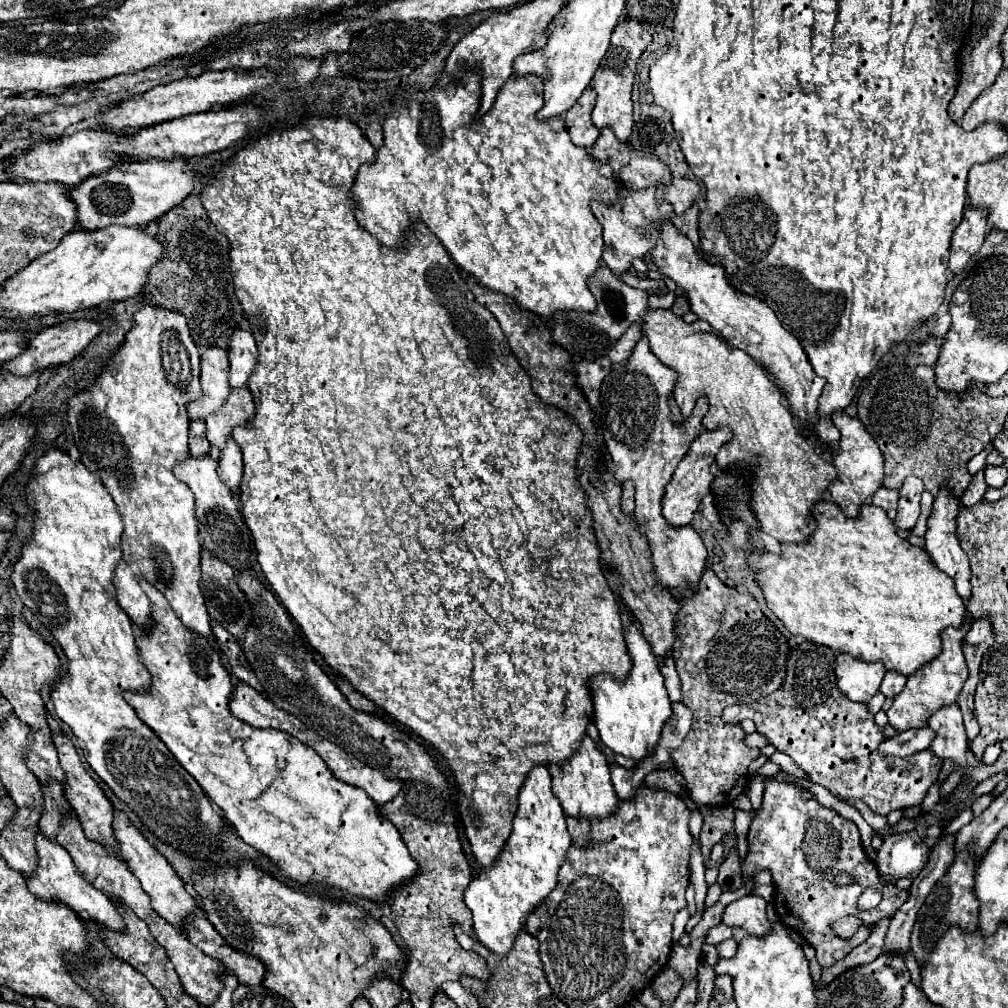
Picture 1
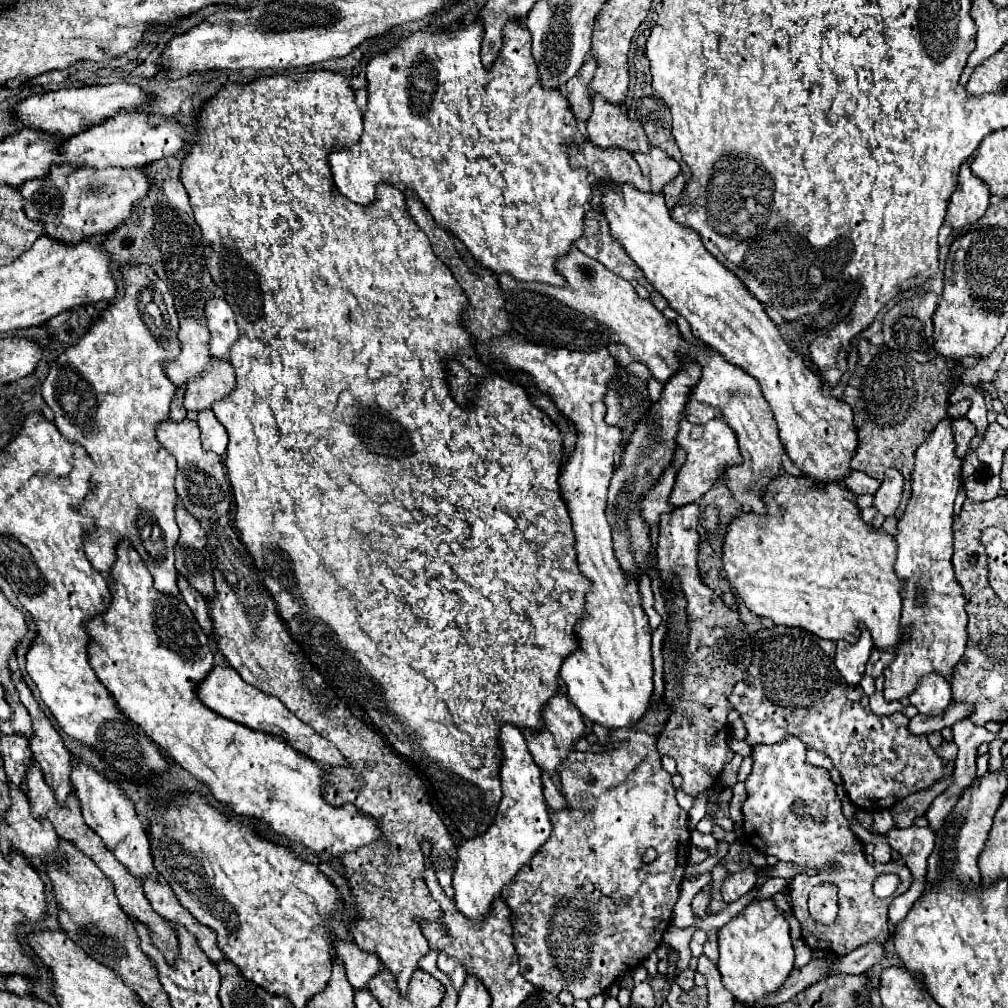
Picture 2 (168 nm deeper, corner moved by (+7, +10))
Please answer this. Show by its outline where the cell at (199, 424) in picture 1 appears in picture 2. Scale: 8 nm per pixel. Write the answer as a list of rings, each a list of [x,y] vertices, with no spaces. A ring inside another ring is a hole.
[[[178,388],[176,390],[176,396],[174,396],[174,402],[172,402],[172,410],[170,410],[170,418],[176,422],[180,422],[180,420],[186,420],[186,408],[184,408],[184,392],[186,390],[182,390],[182,388]]]

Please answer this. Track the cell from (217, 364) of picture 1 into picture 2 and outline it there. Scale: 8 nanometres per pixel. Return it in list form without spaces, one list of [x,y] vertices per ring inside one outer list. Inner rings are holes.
[[[182,318],[178,336],[182,352],[176,362],[168,362],[166,374],[176,386],[186,386],[192,378],[200,378],[208,368],[208,362],[212,362],[208,350],[210,334],[208,328],[198,324],[194,318]]]

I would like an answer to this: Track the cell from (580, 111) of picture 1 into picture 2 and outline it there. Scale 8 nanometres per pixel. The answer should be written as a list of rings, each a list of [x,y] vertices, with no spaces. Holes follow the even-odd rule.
[[[592,56],[586,58],[584,66],[578,70],[578,74],[566,84],[566,98],[570,102],[570,110],[578,122],[586,122],[592,112],[592,102],[588,94],[588,84],[594,78],[596,62]]]

